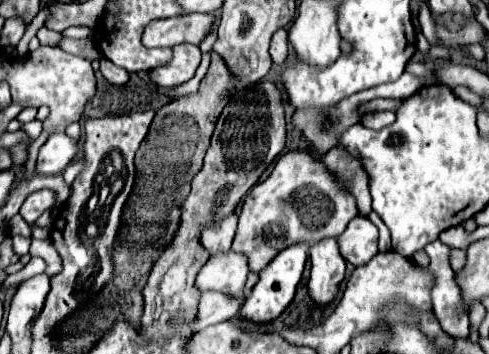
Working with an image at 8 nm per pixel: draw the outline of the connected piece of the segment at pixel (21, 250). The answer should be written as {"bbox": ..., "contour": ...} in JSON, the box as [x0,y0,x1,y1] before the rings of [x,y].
{"bbox":[12,235,31,256],"contour":[[[20,235],[12,237],[13,250],[19,256],[29,253],[29,248],[31,244],[31,238],[24,238]]]}

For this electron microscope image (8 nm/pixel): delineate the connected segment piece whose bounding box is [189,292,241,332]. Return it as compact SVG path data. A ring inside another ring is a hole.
M203 292L203 298L197 308L197 316L189 326L195 332L201 332L211 324L219 324L229 318L235 318L239 308L241 308L241 302L237 298L225 296L221 292Z

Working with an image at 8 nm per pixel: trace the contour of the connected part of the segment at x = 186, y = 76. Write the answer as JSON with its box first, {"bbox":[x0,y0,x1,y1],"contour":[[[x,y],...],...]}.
{"bbox":[149,44,201,88],"contour":[[[179,44],[173,46],[173,56],[167,64],[149,72],[151,82],[163,88],[173,88],[185,84],[195,76],[195,70],[201,62],[201,50],[193,44]]]}

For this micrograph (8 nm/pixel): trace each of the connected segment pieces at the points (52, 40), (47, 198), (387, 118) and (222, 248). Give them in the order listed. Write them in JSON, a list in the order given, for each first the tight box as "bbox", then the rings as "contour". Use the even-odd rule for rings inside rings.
[{"bbox":[37,26,61,46],"contour":[[[41,26],[39,32],[37,32],[37,38],[39,38],[39,42],[41,42],[43,46],[55,46],[57,40],[61,38],[61,34],[59,34],[59,32],[51,32],[49,28]]]},{"bbox":[19,190,55,224],"contour":[[[37,190],[25,198],[19,214],[27,224],[33,224],[43,214],[43,210],[53,208],[53,202],[55,202],[55,194],[51,190]]]},{"bbox":[361,112,395,130],"contour":[[[373,112],[373,114],[365,114],[361,124],[371,128],[371,130],[383,130],[385,126],[395,122],[395,114],[393,112]]]},{"bbox":[201,212,237,256],"contour":[[[235,212],[219,222],[211,222],[211,224],[203,226],[201,244],[209,252],[209,256],[215,256],[219,252],[227,252],[231,248],[231,242],[235,236],[235,226],[237,226]]]}]

